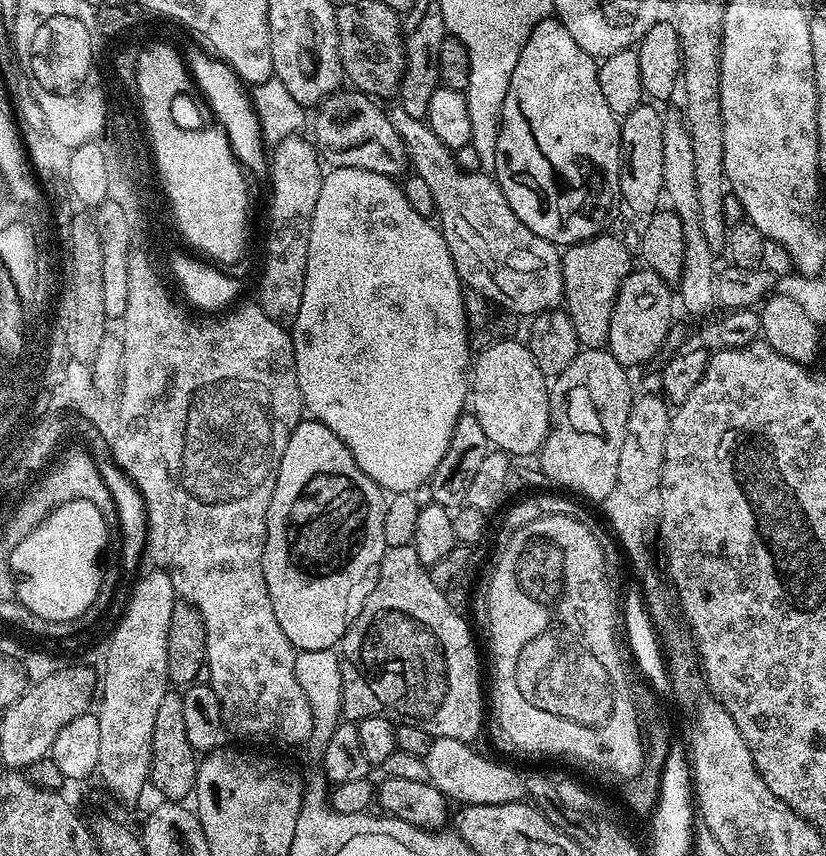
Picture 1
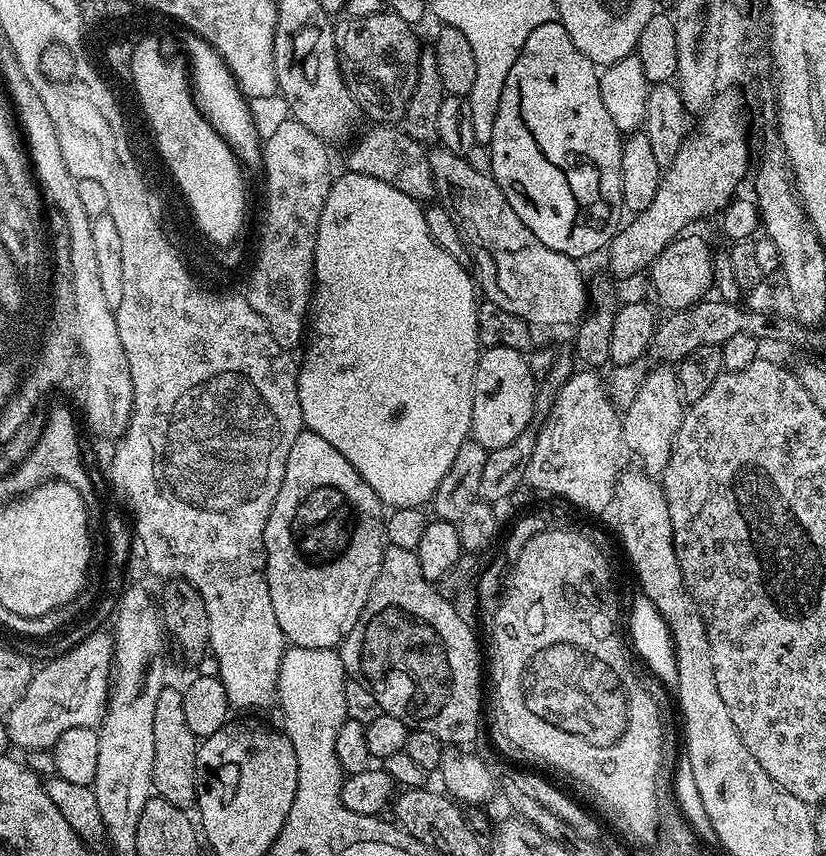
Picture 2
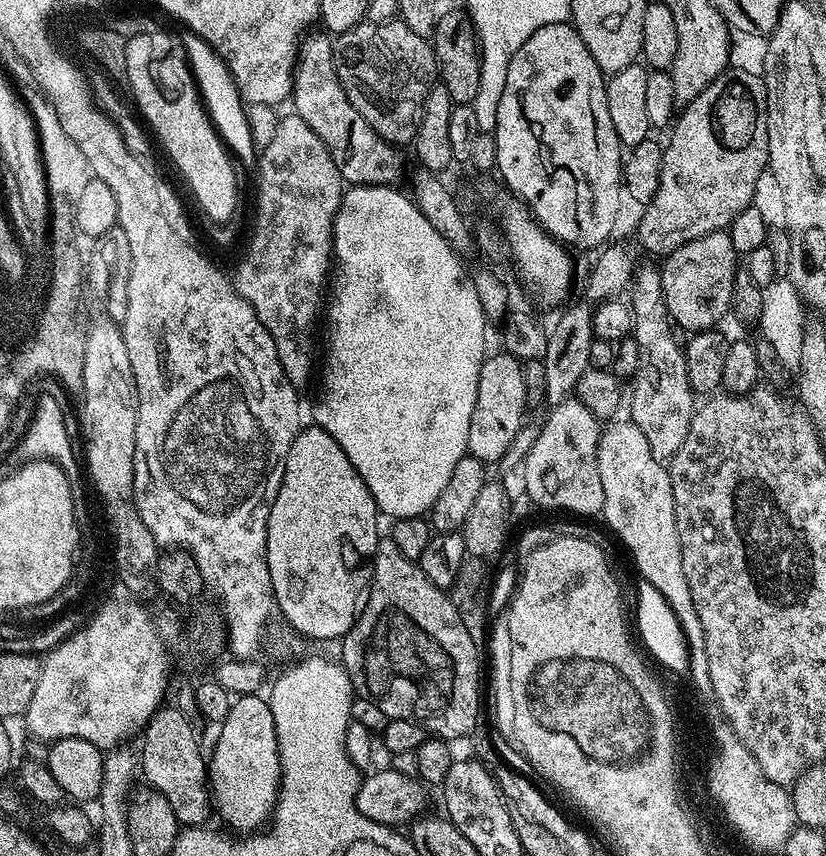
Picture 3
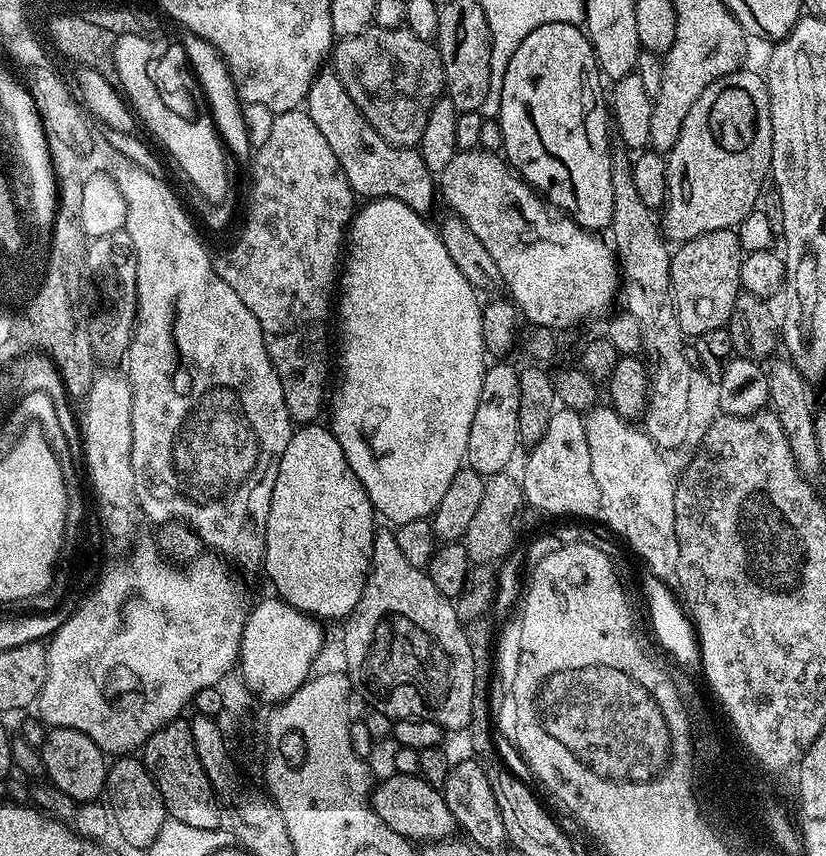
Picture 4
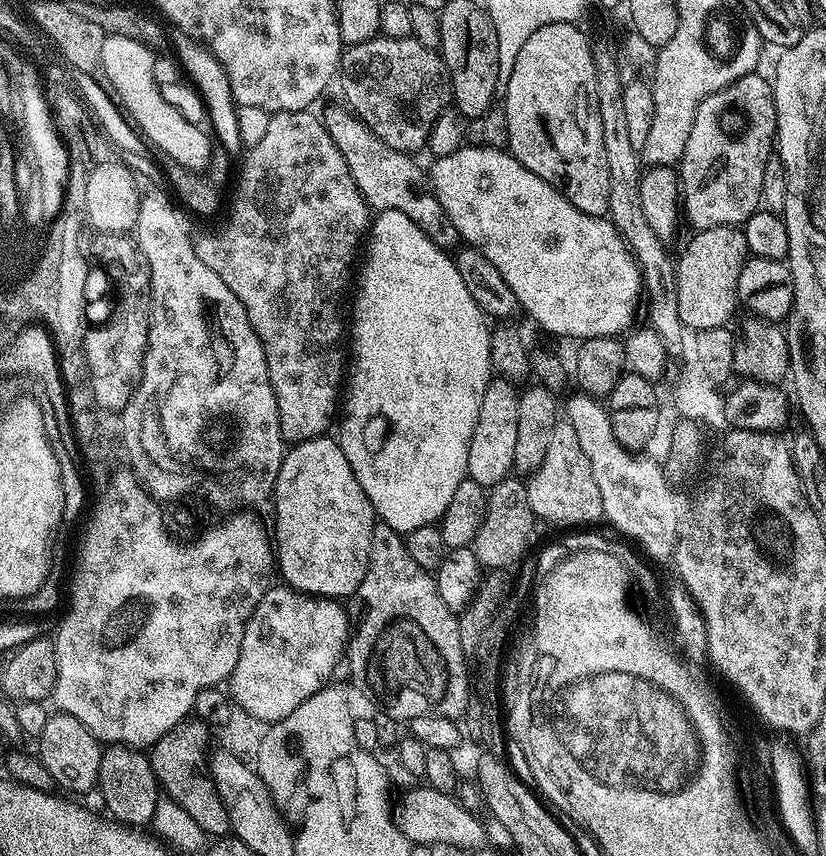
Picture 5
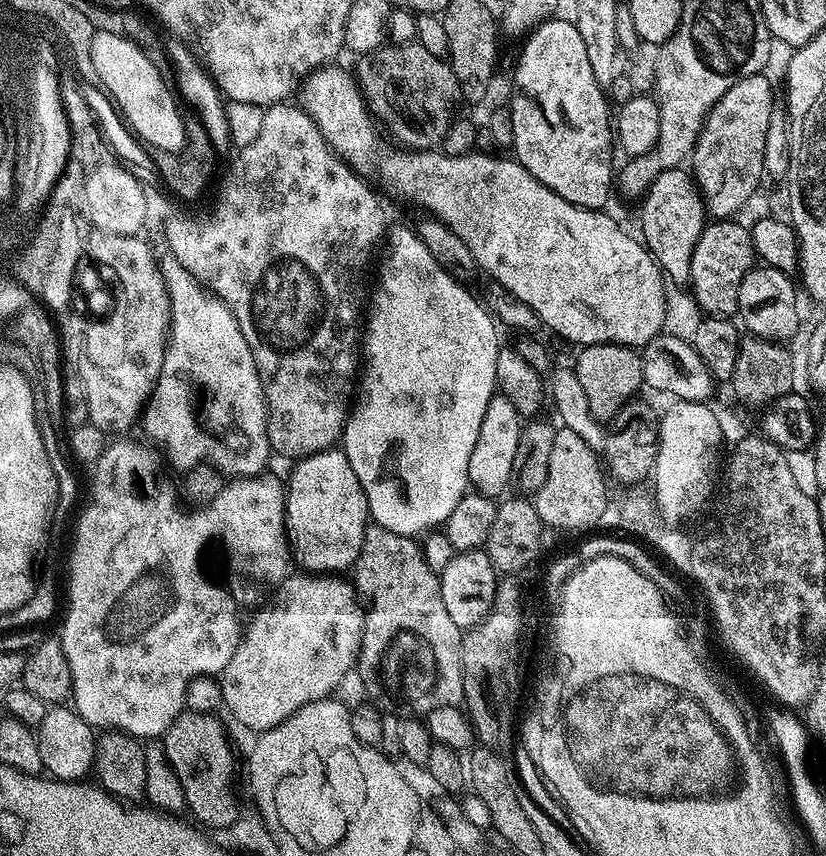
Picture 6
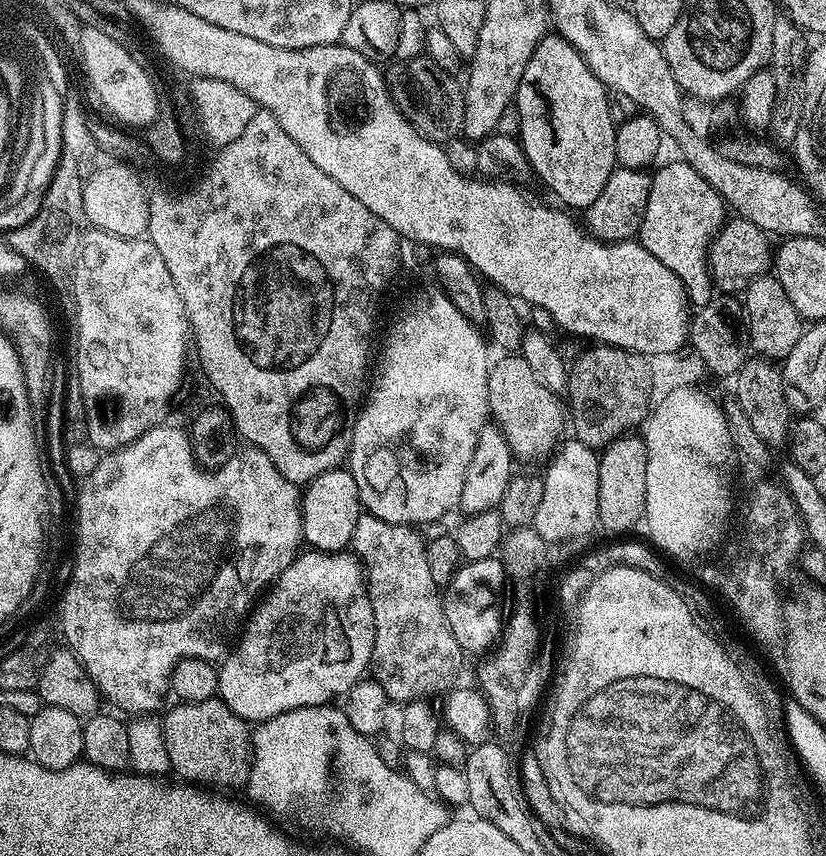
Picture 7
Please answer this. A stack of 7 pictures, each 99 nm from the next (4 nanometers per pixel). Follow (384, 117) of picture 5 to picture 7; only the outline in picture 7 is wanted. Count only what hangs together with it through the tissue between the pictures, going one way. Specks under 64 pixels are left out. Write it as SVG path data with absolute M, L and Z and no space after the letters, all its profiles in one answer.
M423 54L413 60L393 63L392 66L386 72L388 93L410 126L435 144L443 145L457 139L464 127L464 89L461 81L456 81L453 73L442 70L442 66Z

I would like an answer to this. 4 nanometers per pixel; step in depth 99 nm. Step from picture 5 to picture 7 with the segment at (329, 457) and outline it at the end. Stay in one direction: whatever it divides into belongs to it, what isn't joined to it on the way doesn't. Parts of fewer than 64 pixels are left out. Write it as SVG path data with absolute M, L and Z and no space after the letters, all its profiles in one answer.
M341 466L318 474L309 480L302 492L300 517L304 531L303 543L317 552L343 552L351 545L354 526L362 515L358 494L358 482L354 482L351 471Z

